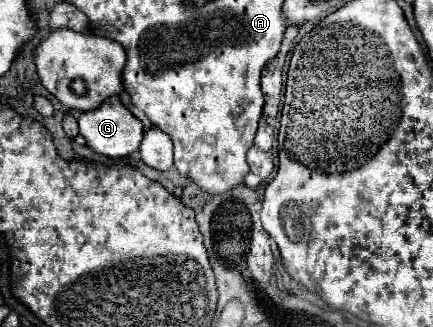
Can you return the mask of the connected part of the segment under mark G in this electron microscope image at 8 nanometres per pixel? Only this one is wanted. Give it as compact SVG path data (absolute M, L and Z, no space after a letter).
M112 96L108 100L104 100L104 104L100 104L100 108L92 110L92 112L84 112L78 120L80 124L80 134L86 138L88 146L102 154L102 156L110 156L110 158L122 158L128 156L132 152L136 152L140 148L140 140L142 140L142 124L136 116L132 116L120 102L118 96Z

